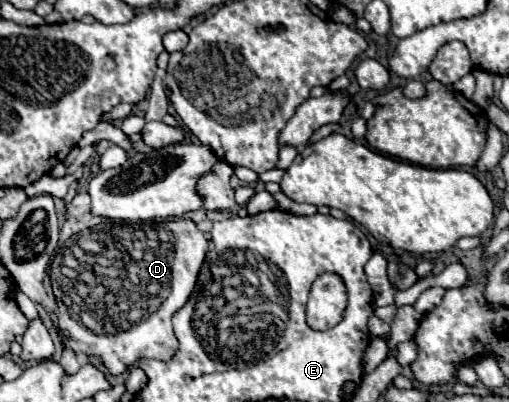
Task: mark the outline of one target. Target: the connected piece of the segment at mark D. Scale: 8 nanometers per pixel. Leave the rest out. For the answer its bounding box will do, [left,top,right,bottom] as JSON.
[51,220,207,374]

